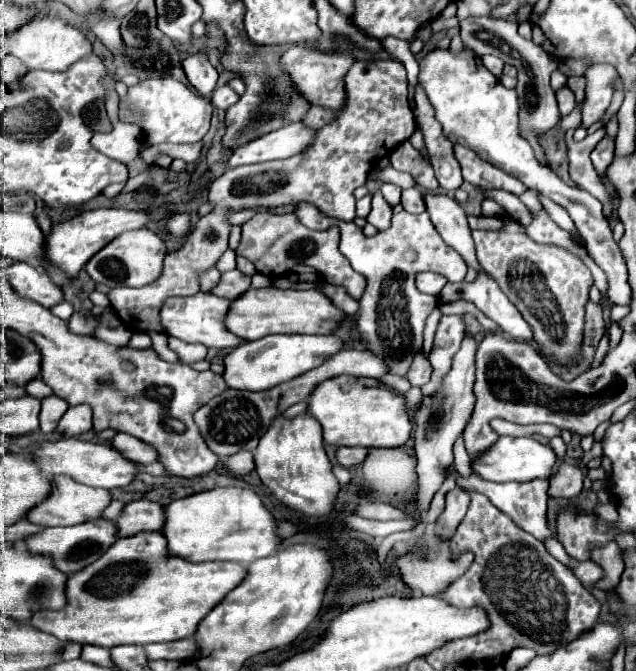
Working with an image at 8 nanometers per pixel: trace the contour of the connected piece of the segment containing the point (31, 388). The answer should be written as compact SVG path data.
M40 377L32 379L30 383L26 383L26 393L30 397L36 397L36 399L44 399L48 395L52 395L52 389L48 385L44 385L44 381Z

